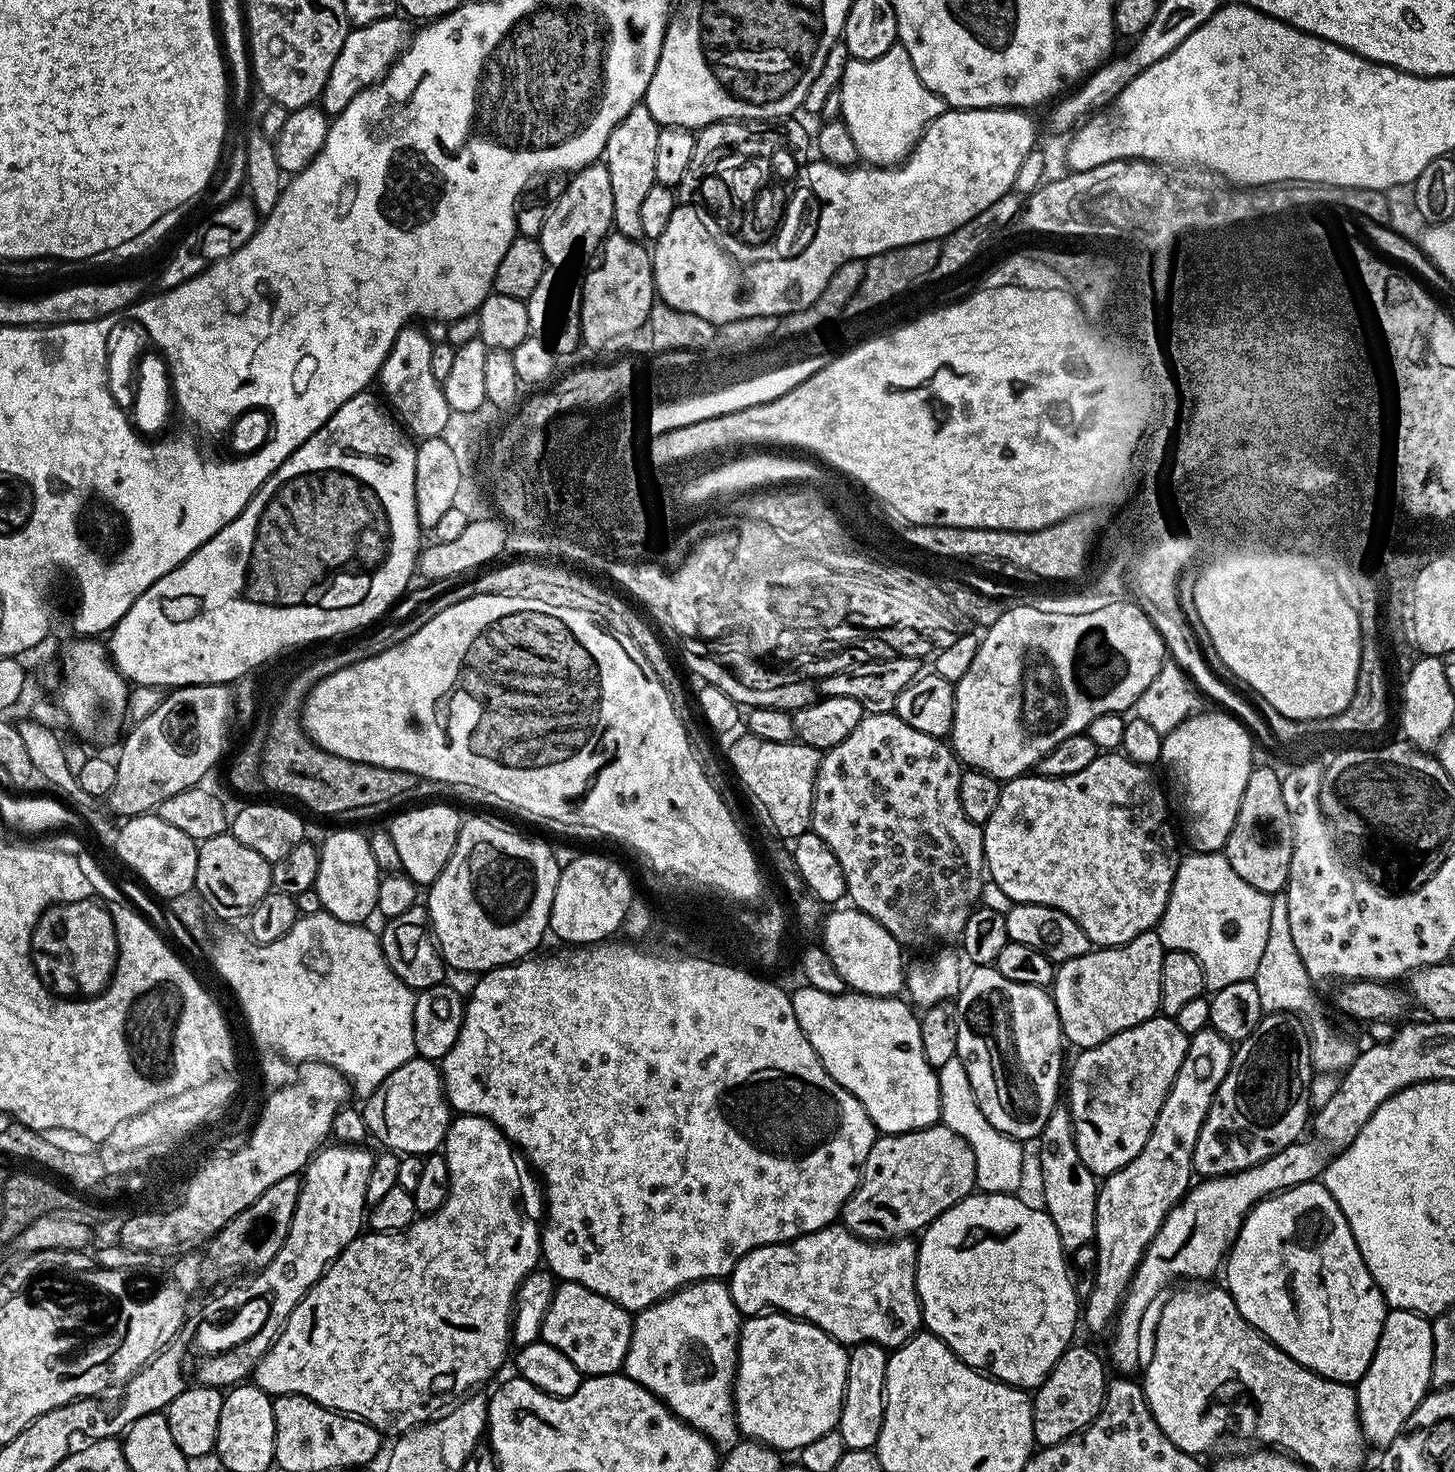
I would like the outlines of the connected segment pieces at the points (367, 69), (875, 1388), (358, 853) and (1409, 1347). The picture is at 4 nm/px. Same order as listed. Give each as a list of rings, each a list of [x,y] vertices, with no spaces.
[[[393,14],[378,22],[353,27],[349,31],[346,42],[342,42],[342,50],[338,50],[338,58],[334,58],[334,66],[330,66],[330,78],[326,78],[326,86],[319,99],[329,117],[335,118],[339,112],[346,110],[346,106],[350,106],[359,92],[378,83],[399,60],[401,52],[410,43],[410,31],[403,22],[399,15]]]
[[[874,1342],[851,1345],[848,1352],[848,1369],[846,1370],[846,1390],[844,1391],[844,1401],[842,1402],[838,1425],[838,1431],[842,1434],[842,1442],[845,1448],[866,1450],[876,1447],[884,1421],[884,1387],[886,1386],[886,1366],[888,1365],[889,1355],[889,1349]]]
[[[340,828],[325,838],[319,845],[320,861],[316,893],[322,898],[325,912],[334,918],[351,924],[364,924],[368,915],[376,912],[376,899],[380,885],[381,871],[374,862],[368,845],[368,836],[352,828]]]
[[[1389,1309],[1384,1316],[1382,1334],[1374,1358],[1356,1384],[1360,1429],[1365,1441],[1383,1450],[1400,1436],[1410,1414],[1427,1396],[1432,1381],[1433,1330],[1431,1321],[1416,1312]]]

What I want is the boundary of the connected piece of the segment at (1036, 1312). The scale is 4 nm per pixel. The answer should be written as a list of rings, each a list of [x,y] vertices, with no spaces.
[[[973,1191],[971,1196],[950,1206],[950,1210],[943,1212],[934,1223],[923,1229],[916,1250],[916,1297],[920,1299],[923,1327],[933,1332],[963,1364],[969,1364],[971,1368],[989,1377],[1003,1380],[1005,1384],[1035,1390],[1048,1377],[1054,1362],[1058,1362],[1060,1355],[1073,1343],[1075,1336],[1072,1335],[1076,1332],[1076,1324],[1078,1328],[1078,1297],[1074,1276],[1068,1261],[1064,1259],[1064,1248],[1060,1245],[1058,1230],[1054,1230],[1054,1222],[1043,1207],[1031,1208],[1026,1201],[1019,1200],[1018,1197],[1019,1195],[1007,1192]]]

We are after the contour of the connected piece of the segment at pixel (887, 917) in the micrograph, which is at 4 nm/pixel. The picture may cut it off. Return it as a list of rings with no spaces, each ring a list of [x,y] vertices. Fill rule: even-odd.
[[[895,711],[891,712],[874,712],[865,714],[860,719],[858,726],[854,726],[854,730],[850,730],[850,734],[846,738],[842,738],[842,742],[838,742],[838,746],[827,749],[820,757],[820,765],[818,766],[818,774],[816,775],[816,785],[814,786],[814,802],[812,803],[812,823],[811,827],[818,834],[818,838],[822,838],[822,842],[826,842],[826,846],[830,846],[830,850],[834,850],[834,858],[838,858],[838,866],[842,866],[842,874],[846,878],[846,886],[848,887],[846,896],[850,901],[851,907],[862,910],[866,914],[870,914],[870,918],[874,918],[882,926],[886,926],[886,930],[890,930],[890,934],[894,934],[894,938],[900,941],[901,945],[908,946],[913,944],[914,947],[920,948],[923,944],[936,944],[939,940],[956,940],[959,941],[964,935],[964,924],[970,918],[973,908],[977,907],[980,891],[984,888],[984,880],[986,884],[986,865],[984,862],[984,829],[979,824],[975,824],[973,820],[968,820],[966,814],[962,810],[962,802],[960,801],[960,778],[962,775],[962,765],[956,759],[951,747],[941,737],[931,736],[930,734],[922,734],[922,730],[914,730],[914,726],[910,726],[906,722],[902,722],[902,718],[896,716]]]

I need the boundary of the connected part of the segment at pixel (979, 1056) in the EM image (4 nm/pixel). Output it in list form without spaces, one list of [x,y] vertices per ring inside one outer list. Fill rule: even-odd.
[[[976,966],[971,971],[961,983],[954,1000],[958,1010],[956,1055],[962,1066],[966,1066],[966,1074],[970,1074],[970,1086],[974,1086],[974,1098],[992,1125],[1018,1141],[1035,1141],[1042,1126],[1046,1126],[1046,1118],[1050,1118],[1050,1114],[1058,1107],[1056,1095],[1062,1092],[1060,1055],[1066,1049],[1066,1041],[1060,1028],[1056,1004],[1045,989],[1026,986],[1022,982],[1010,982],[1010,978],[1002,978],[995,966]]]

